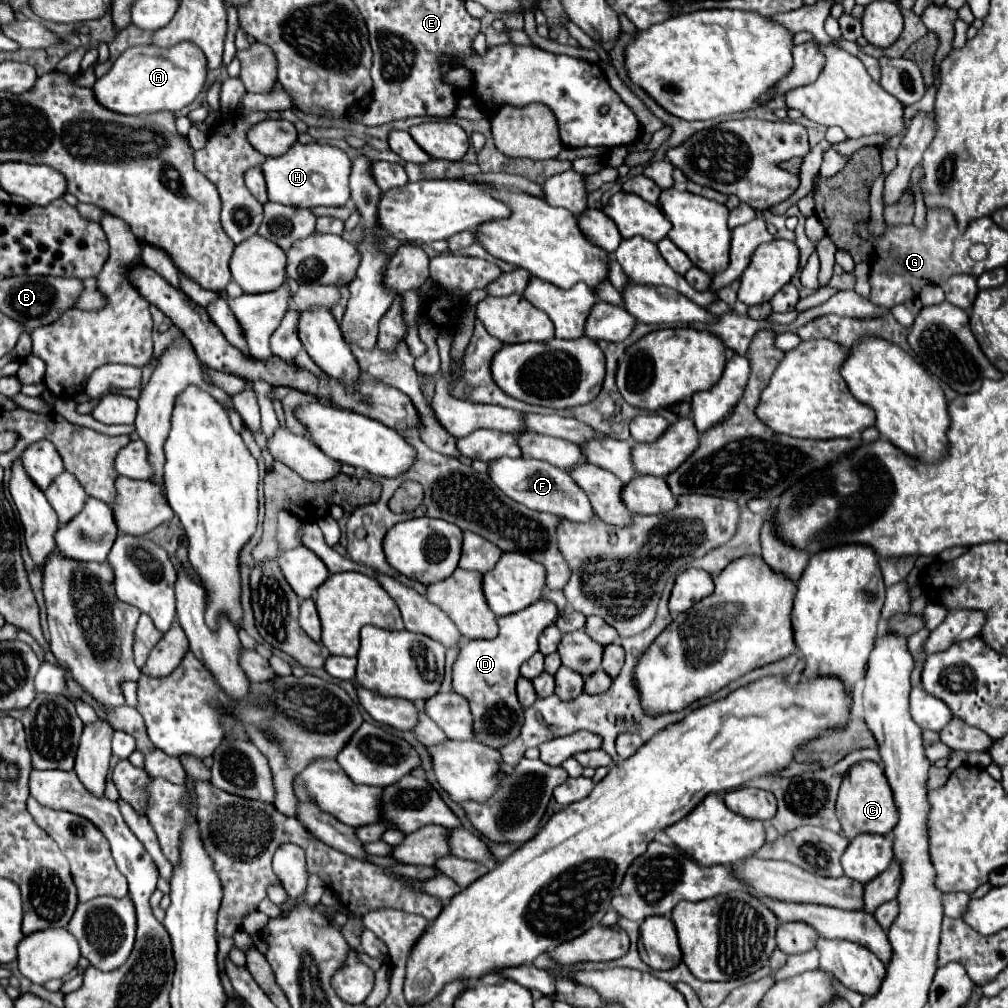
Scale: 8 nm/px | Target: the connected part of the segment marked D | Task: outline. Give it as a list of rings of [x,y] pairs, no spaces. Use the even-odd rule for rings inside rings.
[[[540,598],[530,608],[524,608],[524,612],[516,612],[514,616],[500,616],[500,632],[494,640],[470,640],[460,648],[458,660],[454,664],[452,686],[472,704],[472,712],[476,716],[476,740],[480,744],[502,748],[518,736],[520,724],[524,722],[524,712],[516,698],[520,666],[536,652],[540,634],[552,626],[556,618],[556,604]]]

